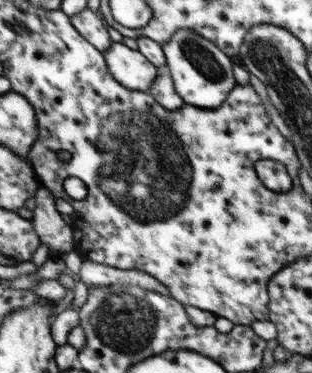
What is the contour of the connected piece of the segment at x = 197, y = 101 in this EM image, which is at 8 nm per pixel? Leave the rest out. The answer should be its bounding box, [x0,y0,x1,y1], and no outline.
[162,30,237,109]

